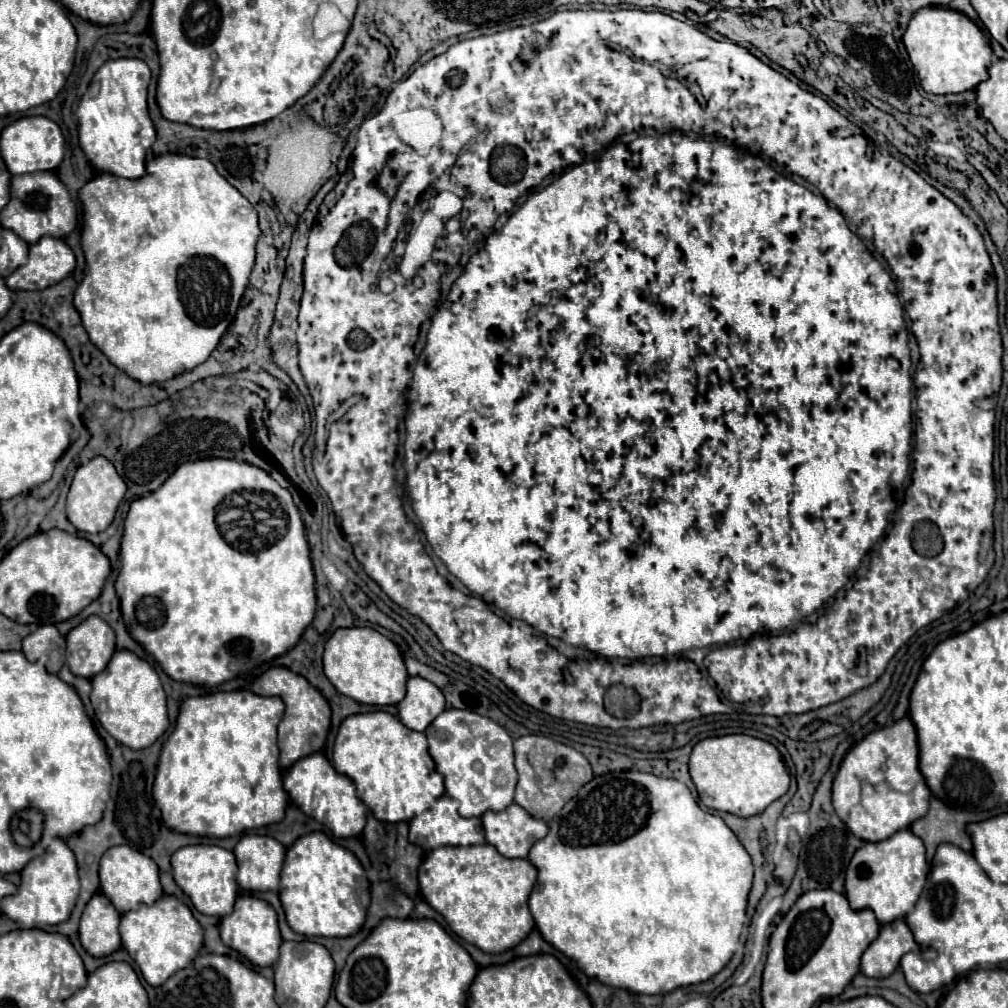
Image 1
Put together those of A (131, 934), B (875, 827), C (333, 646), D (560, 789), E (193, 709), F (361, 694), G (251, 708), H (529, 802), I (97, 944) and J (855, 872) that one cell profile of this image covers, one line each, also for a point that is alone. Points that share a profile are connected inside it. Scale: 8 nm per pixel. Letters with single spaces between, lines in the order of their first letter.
A
B
C F
D H
E G
I
J

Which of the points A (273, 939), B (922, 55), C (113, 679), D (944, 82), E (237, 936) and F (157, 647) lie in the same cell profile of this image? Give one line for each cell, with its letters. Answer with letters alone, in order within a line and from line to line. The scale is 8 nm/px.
A E
B D
C
F

